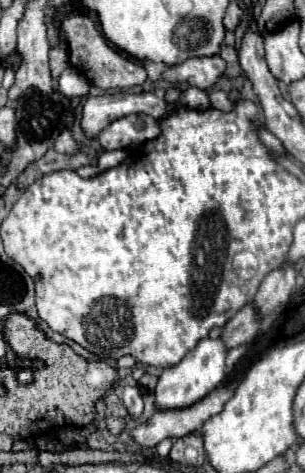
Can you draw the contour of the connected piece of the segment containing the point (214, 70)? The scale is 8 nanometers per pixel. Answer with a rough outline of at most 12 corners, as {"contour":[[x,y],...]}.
{"contour":[[221,56],[189,58],[165,70],[169,82],[209,90],[225,74]]}

